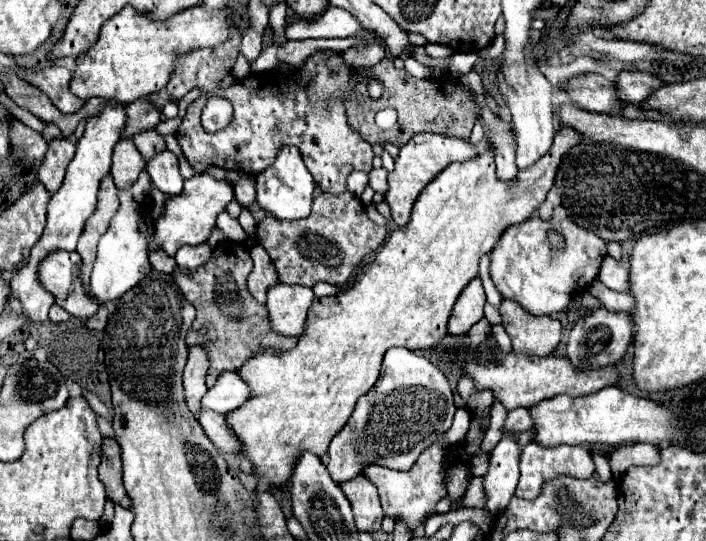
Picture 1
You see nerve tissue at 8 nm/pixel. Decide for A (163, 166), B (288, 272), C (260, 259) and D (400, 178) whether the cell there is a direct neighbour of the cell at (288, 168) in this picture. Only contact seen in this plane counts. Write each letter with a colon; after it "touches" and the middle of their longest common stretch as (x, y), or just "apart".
A: apart
B: touches (293, 219)
C: apart
D: apart

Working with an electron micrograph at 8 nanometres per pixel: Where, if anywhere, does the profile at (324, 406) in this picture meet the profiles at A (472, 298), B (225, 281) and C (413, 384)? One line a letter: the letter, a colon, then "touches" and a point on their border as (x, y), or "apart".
A: touches (453, 306)
B: touches (266, 349)
C: touches (371, 387)

